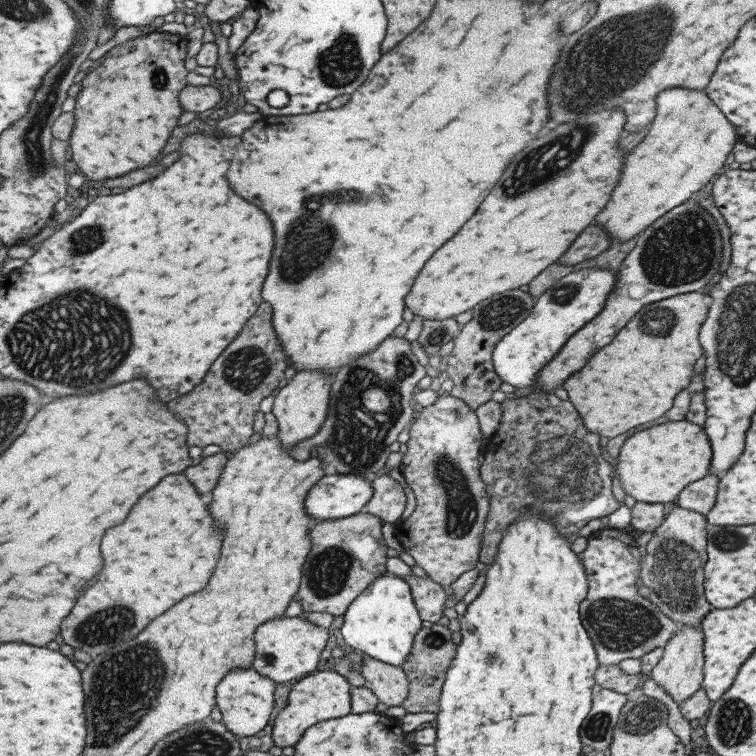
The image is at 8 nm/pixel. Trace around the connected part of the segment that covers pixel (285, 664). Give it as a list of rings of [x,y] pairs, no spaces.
[[[282,615],[261,624],[255,632],[255,656],[253,669],[275,683],[300,680],[318,669],[322,651],[328,642],[328,629],[299,616]]]

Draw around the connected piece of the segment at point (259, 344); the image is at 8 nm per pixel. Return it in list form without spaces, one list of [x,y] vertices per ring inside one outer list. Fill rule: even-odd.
[[[264,302],[260,306],[260,310],[250,318],[246,328],[242,328],[238,338],[232,340],[232,344],[218,356],[218,360],[214,360],[212,368],[208,370],[203,381],[180,398],[174,398],[174,402],[168,402],[168,408],[187,424],[188,446],[199,446],[202,449],[208,444],[218,444],[222,451],[229,454],[242,449],[255,433],[254,415],[258,412],[262,399],[270,394],[275,394],[286,384],[284,370],[286,370],[287,364],[287,356],[278,342],[274,328],[272,328],[272,308],[270,308],[270,304]]]

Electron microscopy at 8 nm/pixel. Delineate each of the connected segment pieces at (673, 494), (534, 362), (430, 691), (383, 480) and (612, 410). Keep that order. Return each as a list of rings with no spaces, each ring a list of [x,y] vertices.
[[[688,420],[660,424],[656,428],[630,436],[622,444],[622,450],[616,459],[617,473],[625,494],[630,494],[638,502],[674,505],[680,492],[690,482],[700,480],[708,474],[713,454],[710,446],[703,426],[692,424]]]
[[[600,267],[572,271],[560,278],[536,298],[530,315],[496,343],[492,360],[498,376],[516,388],[534,384],[538,371],[561,351],[568,338],[602,312],[616,283],[617,272]]]
[[[446,622],[432,623],[430,628],[422,627],[414,637],[410,656],[406,658],[404,666],[400,668],[407,674],[409,680],[409,693],[402,701],[402,708],[407,713],[438,712],[439,696],[446,678],[448,668],[454,659],[457,646],[452,641],[452,631]]]
[[[388,474],[376,477],[371,485],[374,494],[361,512],[378,516],[383,524],[396,523],[406,506],[404,487]]]
[[[694,291],[644,306],[618,332],[612,344],[602,348],[586,368],[562,384],[590,432],[614,438],[660,418],[672,408],[674,398],[690,384],[692,370],[702,356],[698,330],[709,309],[704,298],[702,292]]]

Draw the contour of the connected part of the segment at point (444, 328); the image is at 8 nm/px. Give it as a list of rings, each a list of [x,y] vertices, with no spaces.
[[[455,318],[444,320],[423,320],[423,329],[417,338],[420,346],[429,355],[439,355],[439,350],[460,332],[460,325]]]

